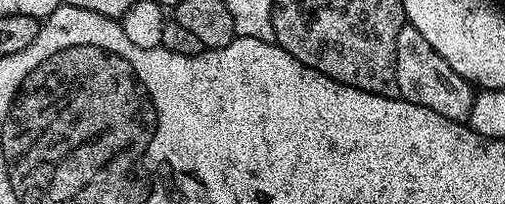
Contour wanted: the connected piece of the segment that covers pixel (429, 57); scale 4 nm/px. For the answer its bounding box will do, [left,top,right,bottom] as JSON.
[394,26,477,122]

